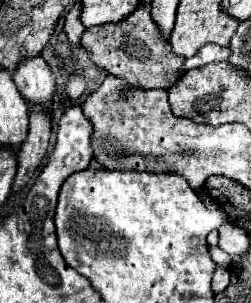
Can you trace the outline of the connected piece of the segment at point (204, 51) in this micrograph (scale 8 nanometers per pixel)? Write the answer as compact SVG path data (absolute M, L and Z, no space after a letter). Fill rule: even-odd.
M214 43L204 45L204 47L198 49L198 53L196 53L194 57L190 57L190 59L184 61L184 67L182 67L180 75L184 75L184 73L190 71L190 69L208 65L210 61L228 61L228 57L230 57L230 51L228 51L226 47L218 47L218 45L214 45Z

